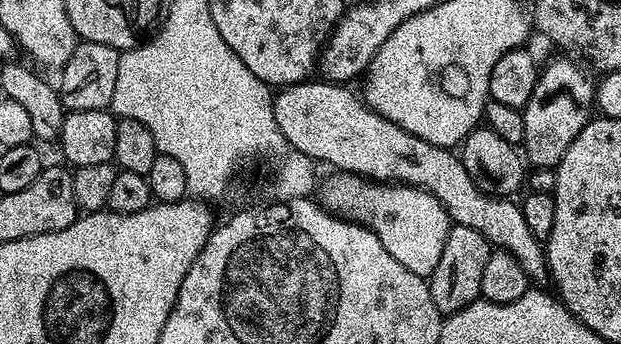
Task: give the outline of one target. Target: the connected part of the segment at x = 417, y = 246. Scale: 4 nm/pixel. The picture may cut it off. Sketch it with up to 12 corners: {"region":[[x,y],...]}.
{"region":[[337,172],[329,213],[432,276],[450,228],[433,193]]}

